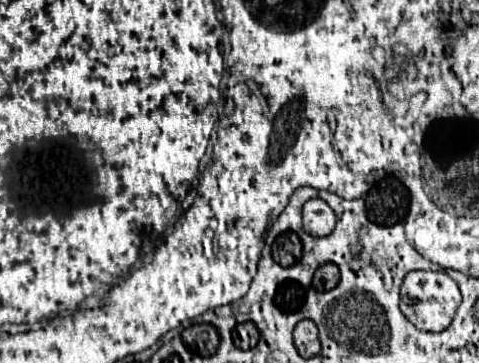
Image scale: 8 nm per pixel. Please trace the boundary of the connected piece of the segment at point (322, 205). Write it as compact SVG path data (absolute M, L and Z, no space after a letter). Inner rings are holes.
M309 199L303 205L303 227L315 237L325 237L335 229L335 213L323 199Z

